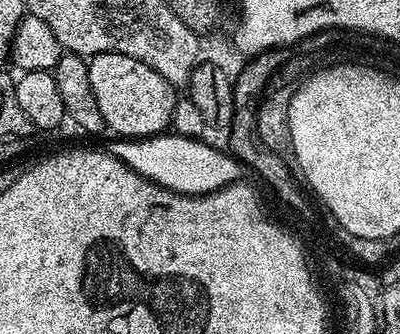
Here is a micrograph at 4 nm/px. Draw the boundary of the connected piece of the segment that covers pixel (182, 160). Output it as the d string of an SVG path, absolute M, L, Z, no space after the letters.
M177 134L153 135L142 139L117 139L108 151L144 178L179 194L207 194L241 181L246 168L239 159L206 144L207 141Z

